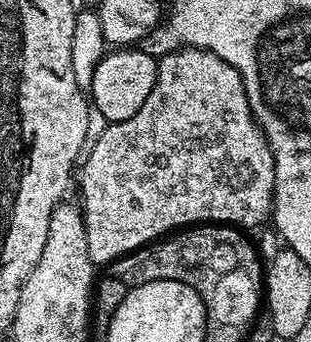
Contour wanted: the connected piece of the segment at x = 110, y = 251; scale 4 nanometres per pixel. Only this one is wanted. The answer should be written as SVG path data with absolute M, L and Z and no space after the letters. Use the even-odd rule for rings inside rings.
M180 47L177 51L172 51L157 59L157 76L155 77L155 85L151 89L151 93L147 96L147 101L143 101L143 106L139 109L139 113L135 113L135 117L131 117L127 121L119 121L118 123L110 123L103 129L103 133L99 137L99 141L95 141L88 148L87 154L84 156L83 162L79 167L79 175L81 171L81 199L79 198L79 206L81 214L85 217L85 228L87 229L87 249L91 253L91 261L94 265L108 265L113 260L125 255L129 251L142 247L145 243L151 243L154 239L162 238L178 229L184 229L190 225L232 225L238 229L246 229L245 227L257 227L261 222L270 218L273 209L273 190L275 189L275 157L273 156L273 148L269 145L269 140L261 127L257 124L257 120L253 117L253 110L249 108L249 98L245 92L245 82L241 80L241 74L237 72L231 65L227 65L227 61L223 61L223 57L219 57L210 51L204 51L198 47Z

